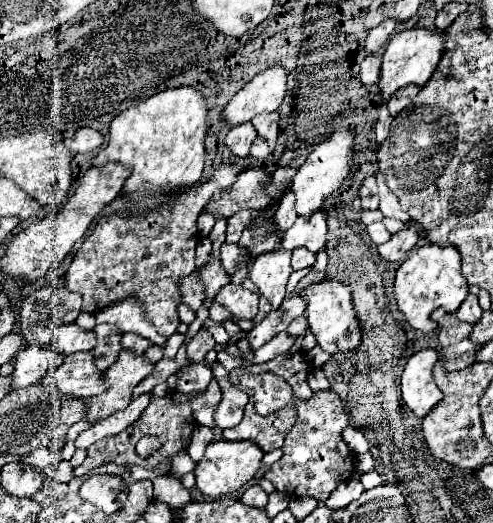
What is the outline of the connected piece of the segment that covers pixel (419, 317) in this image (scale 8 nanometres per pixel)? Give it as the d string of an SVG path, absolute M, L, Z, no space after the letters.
M429 243L429 245L423 245L419 249L411 251L407 261L403 261L399 265L395 283L393 283L393 295L397 301L397 309L405 315L405 321L413 329L419 329L423 333L433 331L437 327L437 323L431 321L429 315L437 307L443 307L447 313L455 313L459 309L463 299L469 295L467 281L463 279L459 265L461 265L461 259L459 259L459 251L455 251L455 247L451 247L451 245L439 247L435 243Z

